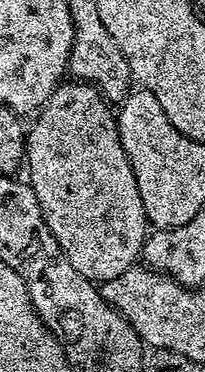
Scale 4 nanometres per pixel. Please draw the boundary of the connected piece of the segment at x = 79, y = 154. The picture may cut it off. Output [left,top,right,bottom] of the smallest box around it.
[25,83,149,283]

